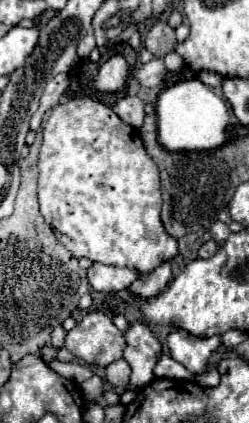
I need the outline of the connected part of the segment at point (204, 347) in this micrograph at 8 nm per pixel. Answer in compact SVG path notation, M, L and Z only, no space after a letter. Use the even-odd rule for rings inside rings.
M174 330L168 336L170 356L186 366L194 376L208 372L208 358L221 344L221 335L214 338L196 338L184 330Z

